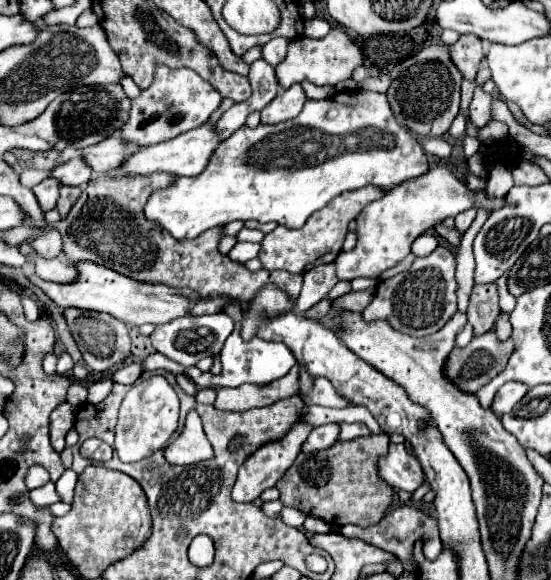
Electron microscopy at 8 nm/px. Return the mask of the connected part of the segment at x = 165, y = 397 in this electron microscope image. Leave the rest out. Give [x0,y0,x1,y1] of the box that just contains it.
[116,375,180,463]

